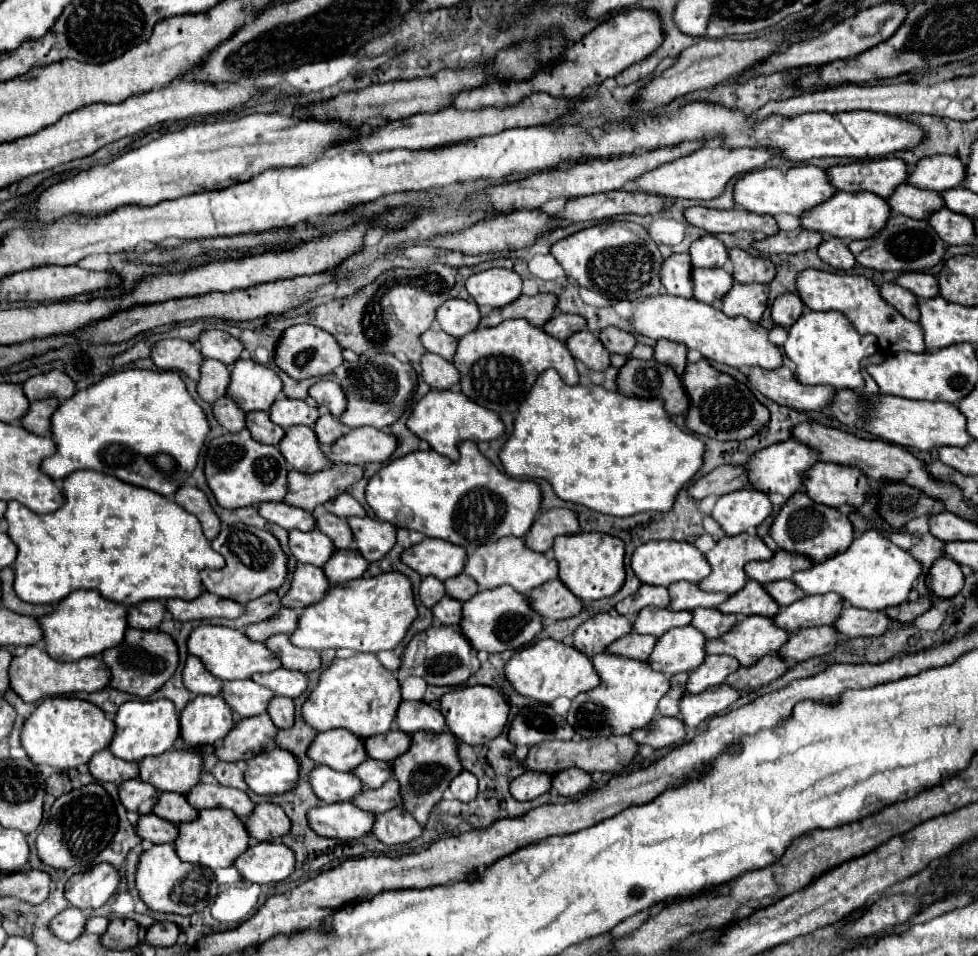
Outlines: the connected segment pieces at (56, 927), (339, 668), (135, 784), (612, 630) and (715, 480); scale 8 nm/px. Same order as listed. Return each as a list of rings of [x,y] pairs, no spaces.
[[[66,908],[64,912],[60,912],[58,916],[54,916],[54,920],[50,922],[52,932],[62,938],[62,940],[76,940],[78,936],[82,936],[86,932],[86,916],[82,910],[78,908]]]
[[[356,654],[346,660],[336,658],[332,666],[322,672],[320,684],[312,690],[302,708],[302,716],[318,732],[346,728],[360,738],[368,738],[390,730],[400,702],[402,694],[398,678],[386,670],[374,654]]]
[[[126,780],[120,784],[120,800],[126,806],[126,810],[138,812],[138,814],[150,814],[158,800],[158,790],[152,788],[152,784],[144,784],[142,780]]]
[[[596,614],[588,618],[582,626],[574,632],[574,648],[580,652],[594,656],[598,652],[604,652],[608,644],[622,638],[624,634],[632,632],[630,618],[618,616],[618,614]]]
[[[724,464],[724,468],[716,468],[710,474],[702,476],[698,482],[694,482],[688,492],[692,498],[702,500],[708,494],[728,494],[734,490],[742,490],[750,486],[748,484],[748,470],[746,466],[738,466],[738,464]]]

